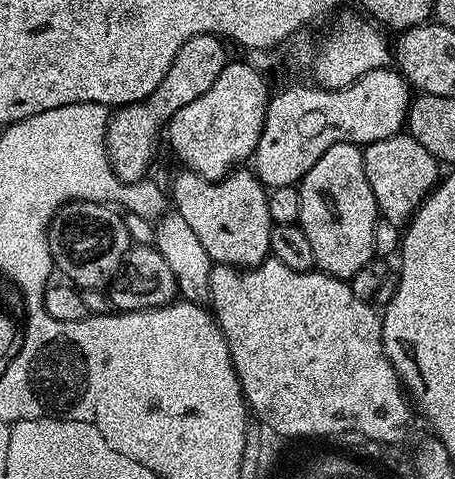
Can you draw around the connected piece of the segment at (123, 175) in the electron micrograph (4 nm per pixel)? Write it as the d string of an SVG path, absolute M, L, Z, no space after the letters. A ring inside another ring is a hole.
M195 34L182 44L167 69L166 76L151 93L150 98L143 103L135 102L117 107L111 113L104 146L107 148L112 171L120 180L124 183L136 183L147 177L146 172L152 164L156 150L156 140L158 136L160 138L164 125L182 106L202 96L214 84L228 61L225 47L227 48L227 45L219 35Z

